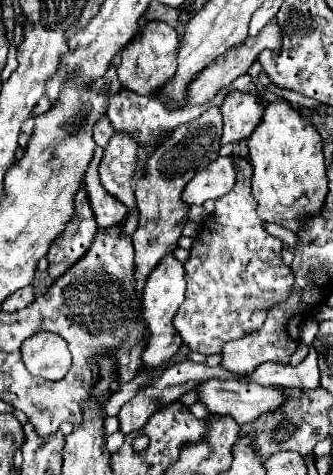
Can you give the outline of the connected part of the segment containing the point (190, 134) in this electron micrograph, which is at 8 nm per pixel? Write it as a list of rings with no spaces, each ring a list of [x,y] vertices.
[[[218,108],[204,112],[200,118],[178,126],[168,140],[164,140],[156,152],[148,158],[148,174],[136,182],[136,210],[138,228],[132,234],[134,246],[134,270],[136,270],[136,292],[142,296],[144,282],[148,274],[158,266],[158,262],[176,250],[182,228],[188,222],[188,206],[180,200],[186,182],[206,164],[218,158],[222,134],[222,114]]]

